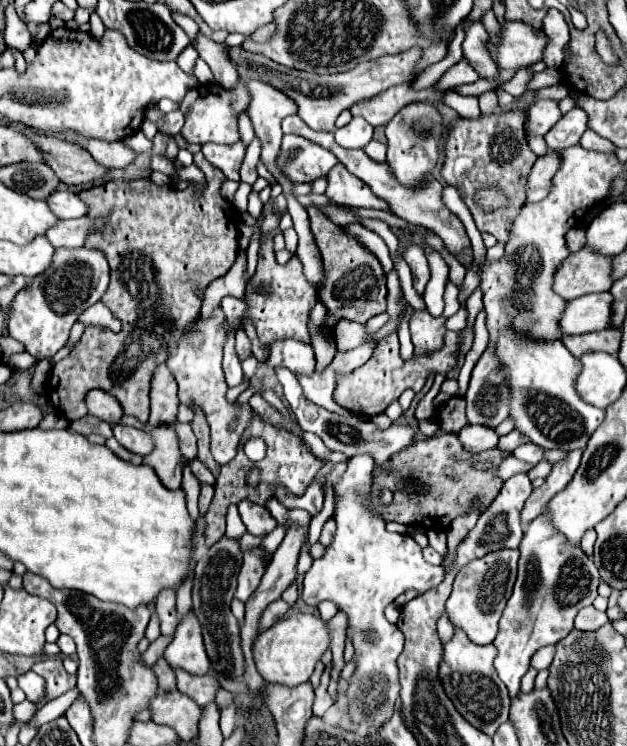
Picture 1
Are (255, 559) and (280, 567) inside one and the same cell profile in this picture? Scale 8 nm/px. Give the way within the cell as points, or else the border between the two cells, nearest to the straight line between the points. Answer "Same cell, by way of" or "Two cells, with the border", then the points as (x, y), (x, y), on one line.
Two cells, with the border (245, 603), (259, 587), (262, 577), (265, 575), (270, 564), (269, 556)

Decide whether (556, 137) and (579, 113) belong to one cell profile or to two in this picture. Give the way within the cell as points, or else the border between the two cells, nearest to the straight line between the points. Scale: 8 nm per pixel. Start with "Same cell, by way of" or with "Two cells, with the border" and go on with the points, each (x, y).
Same cell, by way of (557, 132)

